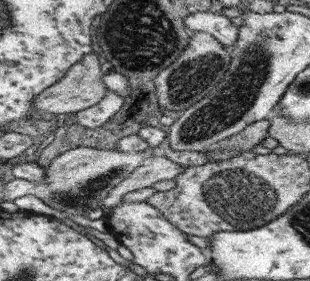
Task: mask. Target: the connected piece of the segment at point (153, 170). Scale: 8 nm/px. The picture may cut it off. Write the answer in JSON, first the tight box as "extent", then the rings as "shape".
{"extent":[102,156,185,207],"shape":[[[153,156],[144,165],[135,168],[130,176],[122,179],[112,191],[102,199],[102,207],[113,207],[121,197],[131,191],[151,186],[154,182],[173,180],[185,168],[170,162],[165,157]]]}

